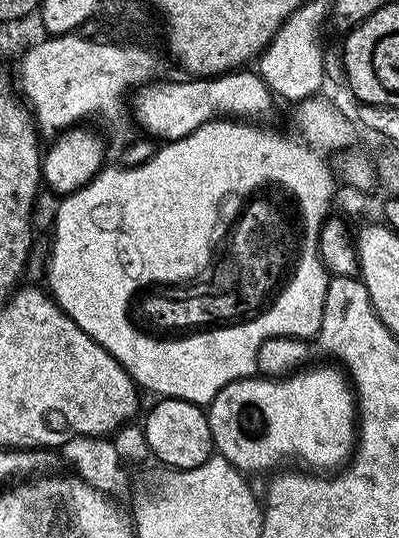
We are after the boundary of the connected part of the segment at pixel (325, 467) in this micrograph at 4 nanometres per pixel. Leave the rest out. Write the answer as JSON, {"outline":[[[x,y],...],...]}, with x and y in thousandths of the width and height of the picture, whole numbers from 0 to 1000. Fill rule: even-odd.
{"outline":[[[847,682],[767,684],[707,703],[586,706],[574,710],[574,717],[556,721],[516,760],[539,840],[561,848],[586,870],[612,881],[677,879],[709,866],[697,862],[709,862],[717,855],[742,855],[749,861],[742,864],[799,881],[857,872],[882,853],[895,833],[895,738],[885,716]]]}

